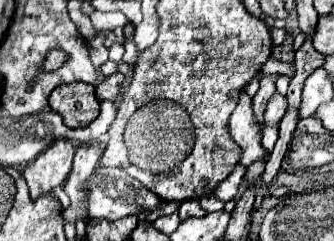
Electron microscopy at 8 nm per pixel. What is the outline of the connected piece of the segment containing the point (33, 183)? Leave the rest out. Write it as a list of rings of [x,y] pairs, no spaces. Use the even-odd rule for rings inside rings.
[[[59,138],[23,170],[31,198],[49,194],[53,188],[61,186],[67,180],[71,172],[73,154],[73,144],[67,138]]]

